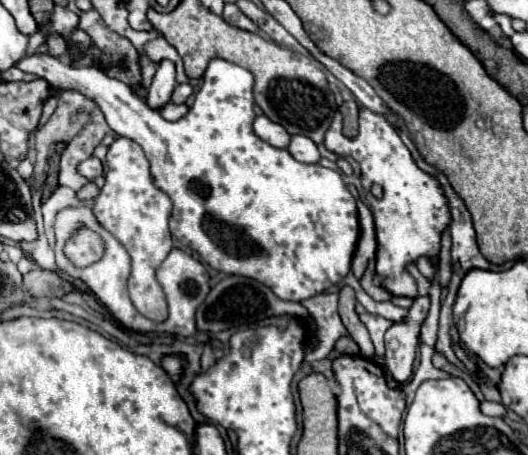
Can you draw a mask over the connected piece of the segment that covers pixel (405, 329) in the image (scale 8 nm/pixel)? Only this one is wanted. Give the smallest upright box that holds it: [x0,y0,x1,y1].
[386,297,430,383]

